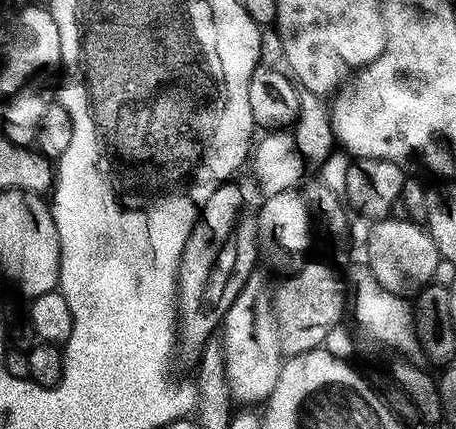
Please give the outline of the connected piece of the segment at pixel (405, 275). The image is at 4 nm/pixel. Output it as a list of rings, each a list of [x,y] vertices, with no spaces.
[[[388,216],[371,224],[365,245],[368,262],[366,265],[386,291],[409,296],[432,281],[440,256],[431,235],[420,223],[408,218],[395,217]]]

